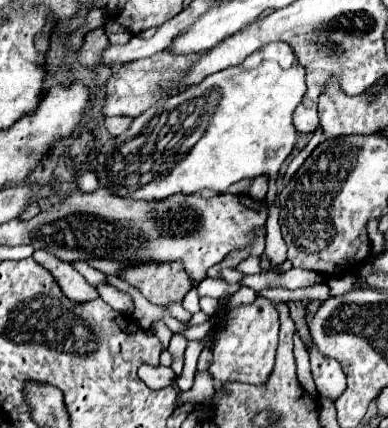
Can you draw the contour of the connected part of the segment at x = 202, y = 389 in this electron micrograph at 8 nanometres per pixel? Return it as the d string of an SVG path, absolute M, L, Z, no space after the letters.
M200 372L194 378L194 386L177 396L175 408L192 401L204 404L208 398L212 398L212 378L208 372Z

